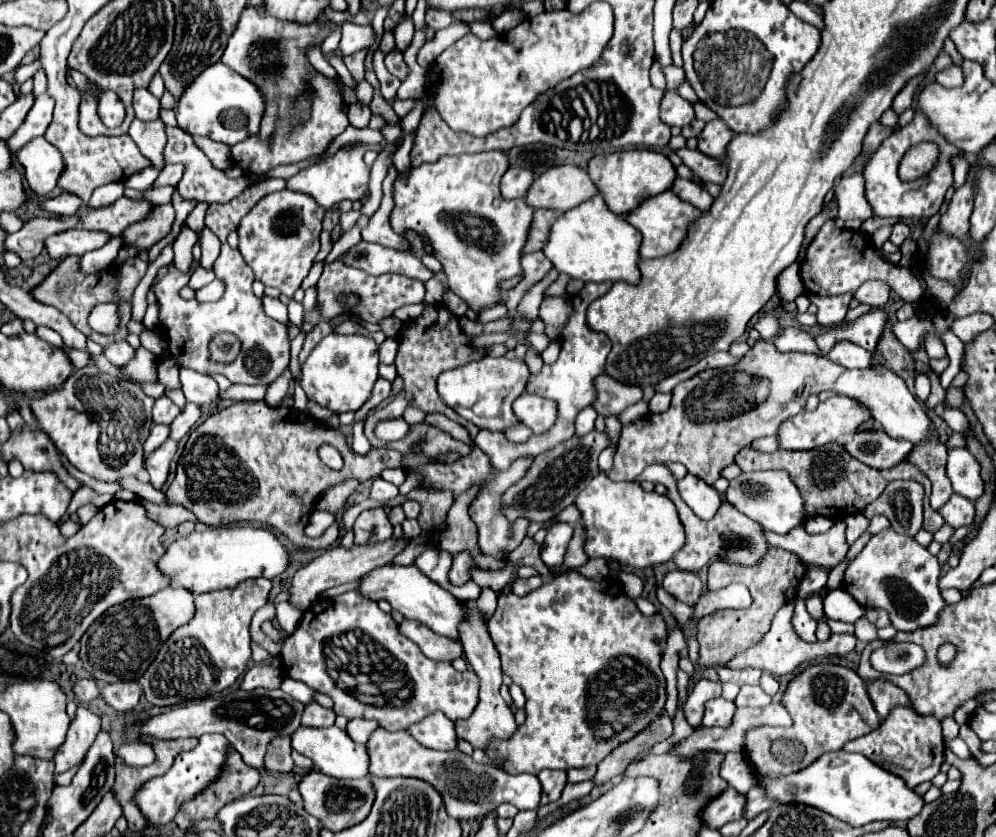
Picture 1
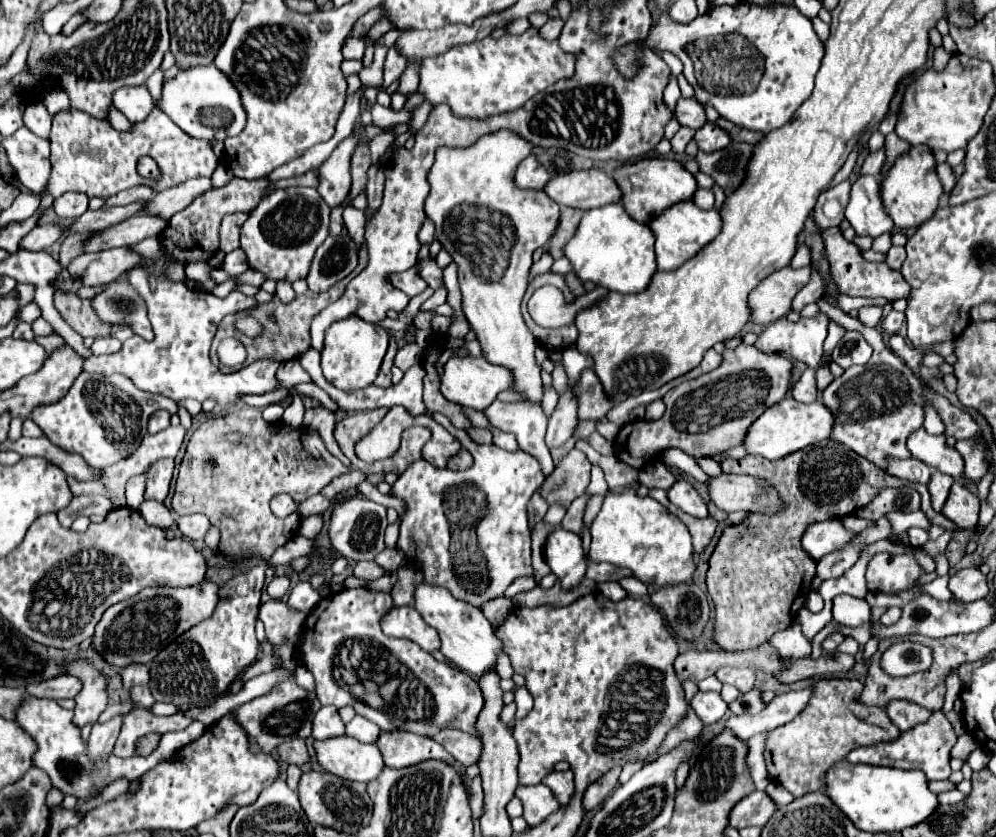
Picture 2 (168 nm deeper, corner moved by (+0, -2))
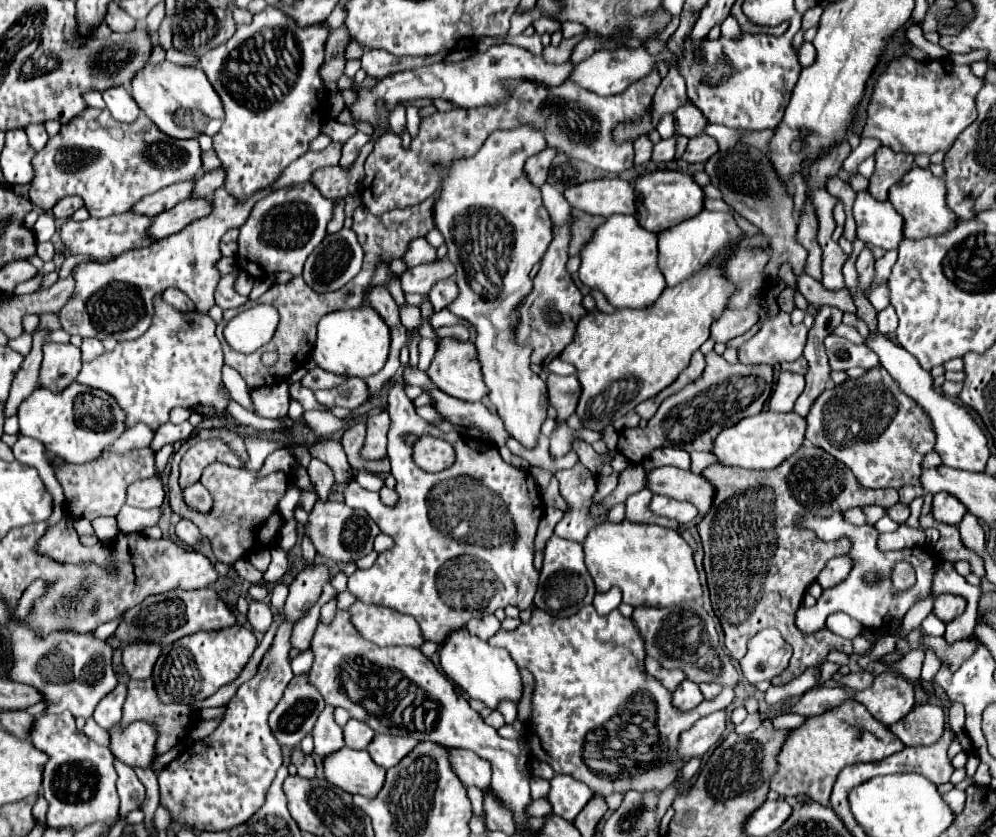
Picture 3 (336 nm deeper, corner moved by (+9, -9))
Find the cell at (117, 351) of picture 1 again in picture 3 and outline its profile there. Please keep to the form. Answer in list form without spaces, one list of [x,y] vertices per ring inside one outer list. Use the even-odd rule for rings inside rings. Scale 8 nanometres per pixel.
[[[84,338],[80,350],[82,350],[82,362],[92,362],[94,358],[98,358],[98,356],[102,356],[106,352],[102,342],[96,340],[96,338]]]

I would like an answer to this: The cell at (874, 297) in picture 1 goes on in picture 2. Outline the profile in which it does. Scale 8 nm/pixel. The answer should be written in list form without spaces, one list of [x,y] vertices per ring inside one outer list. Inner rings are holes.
[[[863,307],[857,317],[865,327],[877,327],[881,321],[881,307]]]

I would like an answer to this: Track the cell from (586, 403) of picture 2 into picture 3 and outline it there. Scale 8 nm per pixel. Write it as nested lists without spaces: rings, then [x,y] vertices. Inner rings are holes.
[[[554,372],[548,374],[548,400],[556,408],[560,420],[568,420],[578,406],[580,398],[580,384],[576,376],[558,376]]]

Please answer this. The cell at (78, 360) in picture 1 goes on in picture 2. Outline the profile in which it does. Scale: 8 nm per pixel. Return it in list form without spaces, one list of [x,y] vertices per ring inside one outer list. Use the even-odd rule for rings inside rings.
[[[47,335],[47,337],[35,337],[35,341],[39,343],[39,345],[43,345],[45,347],[45,351],[47,353],[53,353],[57,347],[61,347],[65,341],[63,341],[63,337],[59,337],[59,335]]]

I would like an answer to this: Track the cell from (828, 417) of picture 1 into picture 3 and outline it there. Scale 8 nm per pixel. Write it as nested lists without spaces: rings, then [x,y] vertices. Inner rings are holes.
[[[764,410],[756,416],[744,418],[732,428],[722,430],[716,438],[714,454],[718,456],[718,462],[724,466],[736,466],[736,468],[750,468],[750,470],[770,470],[782,464],[790,454],[794,454],[804,440],[806,434],[806,418],[798,416],[796,412],[772,412]]]

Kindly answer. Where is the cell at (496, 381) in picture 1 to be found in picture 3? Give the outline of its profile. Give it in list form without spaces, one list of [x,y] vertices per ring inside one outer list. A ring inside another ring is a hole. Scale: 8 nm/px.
[[[442,338],[436,350],[436,356],[428,368],[428,376],[436,384],[438,390],[464,402],[480,402],[484,396],[488,396],[488,388],[482,382],[482,374],[478,370],[478,360],[476,360],[472,342],[458,342],[454,338]]]

